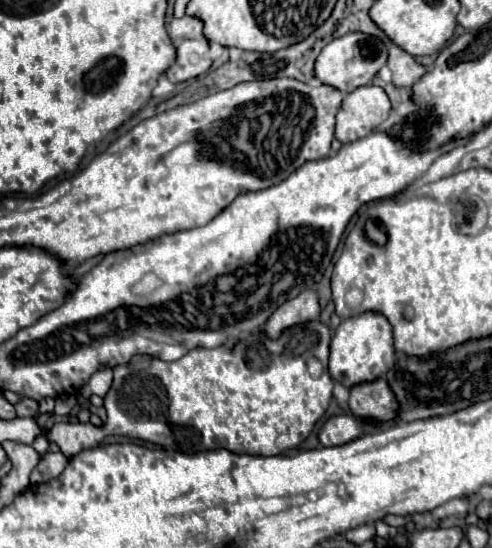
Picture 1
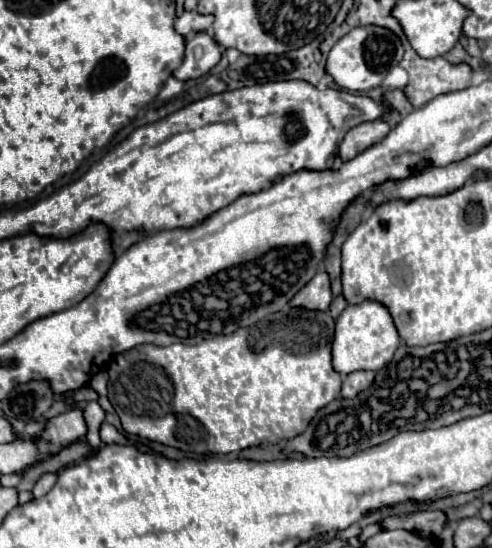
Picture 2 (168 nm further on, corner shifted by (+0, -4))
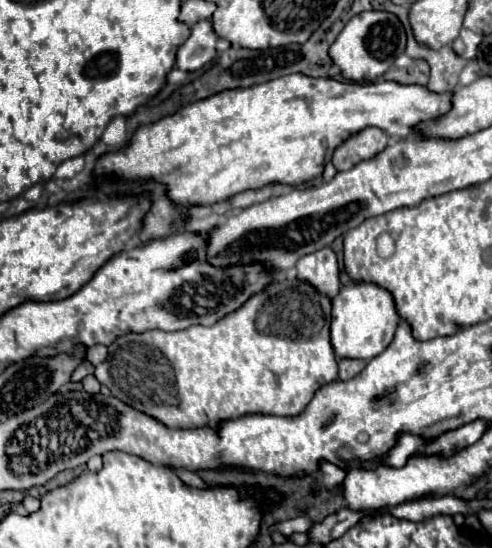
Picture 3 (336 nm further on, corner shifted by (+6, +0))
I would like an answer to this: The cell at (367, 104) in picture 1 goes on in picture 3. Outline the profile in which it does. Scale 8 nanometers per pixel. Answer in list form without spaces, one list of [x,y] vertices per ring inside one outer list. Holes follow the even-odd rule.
[[[367,127],[335,149],[333,165],[337,171],[347,171],[365,159],[373,159],[373,155],[381,153],[387,147],[387,143],[389,137],[381,129]]]

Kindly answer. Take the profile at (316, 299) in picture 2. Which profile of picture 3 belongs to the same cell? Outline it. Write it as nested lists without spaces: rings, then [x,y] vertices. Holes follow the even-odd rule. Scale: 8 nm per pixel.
[[[331,247],[305,255],[297,261],[297,277],[317,287],[323,295],[333,299],[339,293],[339,263]]]

